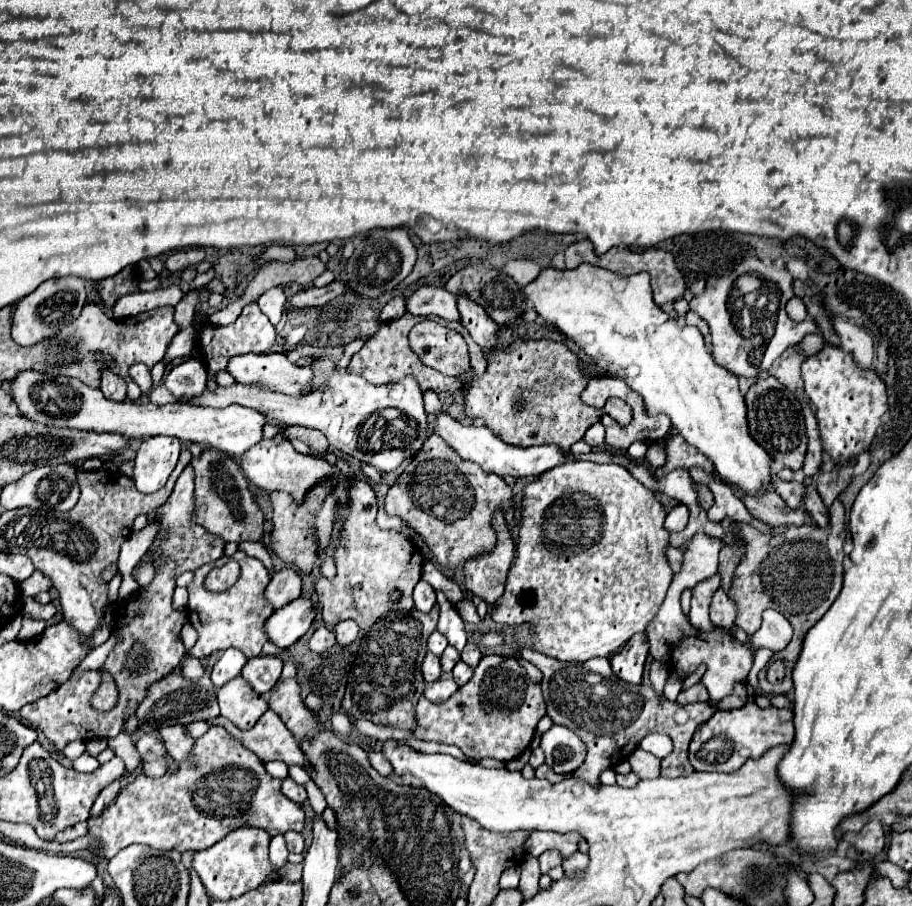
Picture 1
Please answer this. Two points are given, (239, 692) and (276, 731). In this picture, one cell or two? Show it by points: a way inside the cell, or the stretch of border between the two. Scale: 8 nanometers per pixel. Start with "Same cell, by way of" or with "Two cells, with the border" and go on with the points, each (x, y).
Two cells, with the border (221, 715), (224, 718), (229, 719), (229, 721), (232, 721), (240, 730), (249, 730), (257, 724), (257, 721), (259, 721), (259, 719), (270, 708)

